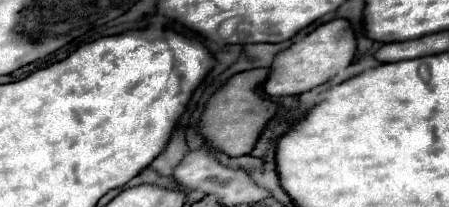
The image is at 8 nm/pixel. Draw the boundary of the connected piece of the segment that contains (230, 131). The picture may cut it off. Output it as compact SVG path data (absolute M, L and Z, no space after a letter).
M256 68L248 72L234 74L206 104L206 110L202 114L200 132L208 138L208 142L222 150L228 156L242 156L250 154L264 132L270 118L278 112L278 106L272 100L266 100L260 96L258 88L266 82L270 74L270 68Z

